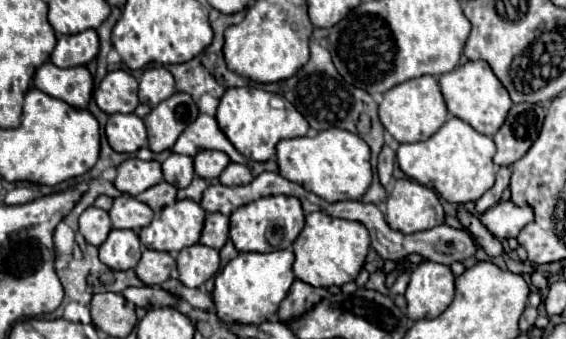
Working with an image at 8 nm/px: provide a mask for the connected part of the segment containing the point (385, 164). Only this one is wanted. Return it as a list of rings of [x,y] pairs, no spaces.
[[[385,145],[379,153],[379,163],[377,163],[377,175],[379,175],[379,183],[383,187],[389,185],[391,181],[391,173],[393,173],[393,165],[395,165],[395,153],[389,145]]]

